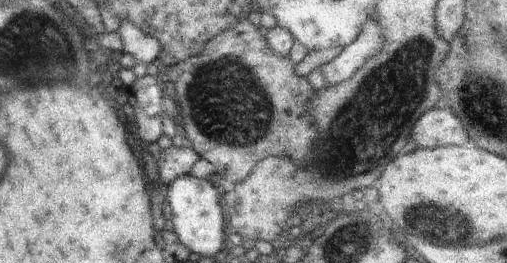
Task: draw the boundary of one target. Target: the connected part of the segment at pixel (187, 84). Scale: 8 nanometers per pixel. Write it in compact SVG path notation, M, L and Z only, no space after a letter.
M244 19L234 25L234 29L220 32L218 37L208 40L200 55L163 70L162 79L170 88L178 108L177 121L184 127L192 149L200 153L200 157L206 159L210 165L214 165L215 173L230 177L232 183L240 183L242 179L246 179L254 165L264 157L286 155L298 161L298 165L308 165L312 161L312 143L316 139L314 133L317 133L318 127L311 115L309 102L316 91L306 77L296 75L290 57L277 56L269 49L266 39L260 36L258 27L248 20Z

